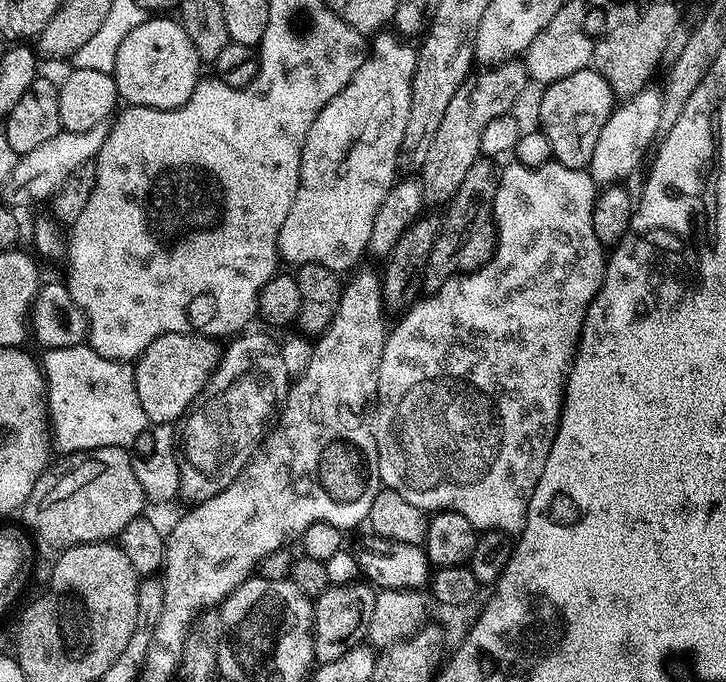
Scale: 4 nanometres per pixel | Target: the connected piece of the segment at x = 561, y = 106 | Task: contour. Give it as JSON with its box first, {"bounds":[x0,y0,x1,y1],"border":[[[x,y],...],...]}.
{"bounds":[539,67,614,169],"border":[[[591,67],[578,70],[578,74],[570,74],[558,82],[547,85],[540,96],[540,124],[539,131],[550,138],[550,150],[552,151],[552,160],[557,164],[567,168],[587,169],[594,158],[594,146],[598,142],[598,134],[602,134],[602,126],[610,118],[614,107],[614,97],[606,78],[598,74]]]}

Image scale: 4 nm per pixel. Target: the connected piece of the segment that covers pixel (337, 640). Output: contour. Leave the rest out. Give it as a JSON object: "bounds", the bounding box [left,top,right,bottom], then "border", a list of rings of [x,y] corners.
{"bounds":[312,582,377,665],"border":[[[367,582],[333,584],[315,597],[312,606],[312,655],[317,665],[342,658],[346,650],[368,640],[370,618],[374,618],[377,589]]]}

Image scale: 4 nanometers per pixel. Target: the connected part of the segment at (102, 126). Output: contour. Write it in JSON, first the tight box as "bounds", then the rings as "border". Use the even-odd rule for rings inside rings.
{"bounds":[8,120,112,204],"border":[[[108,120],[98,122],[93,129],[82,132],[61,130],[58,135],[44,142],[42,146],[23,153],[8,183],[10,189],[12,188],[13,198],[21,200],[24,204],[30,203],[31,200],[51,201],[57,190],[64,185],[66,178],[72,176],[82,165],[91,163],[95,159],[111,134],[111,130],[112,124]]]}

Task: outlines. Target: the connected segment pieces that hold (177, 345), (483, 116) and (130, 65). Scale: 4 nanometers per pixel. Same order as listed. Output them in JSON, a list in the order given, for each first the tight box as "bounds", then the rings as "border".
[{"bounds":[136,334,222,425],"border":[[[162,334],[146,346],[142,355],[136,357],[136,385],[142,410],[146,410],[149,425],[175,425],[200,399],[201,392],[220,364],[222,348],[211,336],[186,334]]]},{"bounds":[422,59,530,205],"border":[[[519,59],[506,60],[503,64],[481,67],[473,71],[454,90],[454,98],[446,106],[446,114],[442,114],[442,126],[438,126],[438,134],[434,134],[434,142],[426,158],[422,161],[424,176],[424,199],[429,205],[451,201],[453,194],[462,186],[462,178],[466,178],[466,170],[481,159],[482,134],[494,118],[502,118],[513,111],[512,107],[520,100],[524,87],[530,84],[528,67]]]},{"bounds":[114,18,202,108],"border":[[[146,18],[127,34],[118,50],[114,71],[116,89],[120,91],[121,101],[137,108],[180,108],[202,78],[200,67],[200,55],[194,50],[194,42],[190,42],[179,19]]]}]

